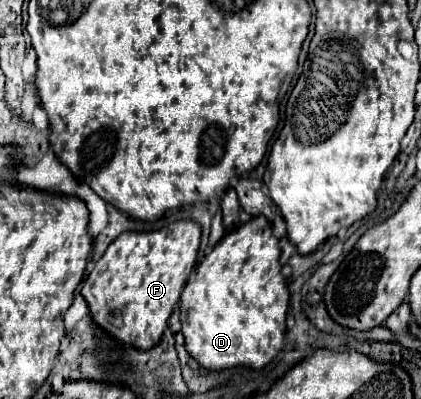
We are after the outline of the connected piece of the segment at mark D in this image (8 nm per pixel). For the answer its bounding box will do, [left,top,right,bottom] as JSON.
[181,217,289,369]

